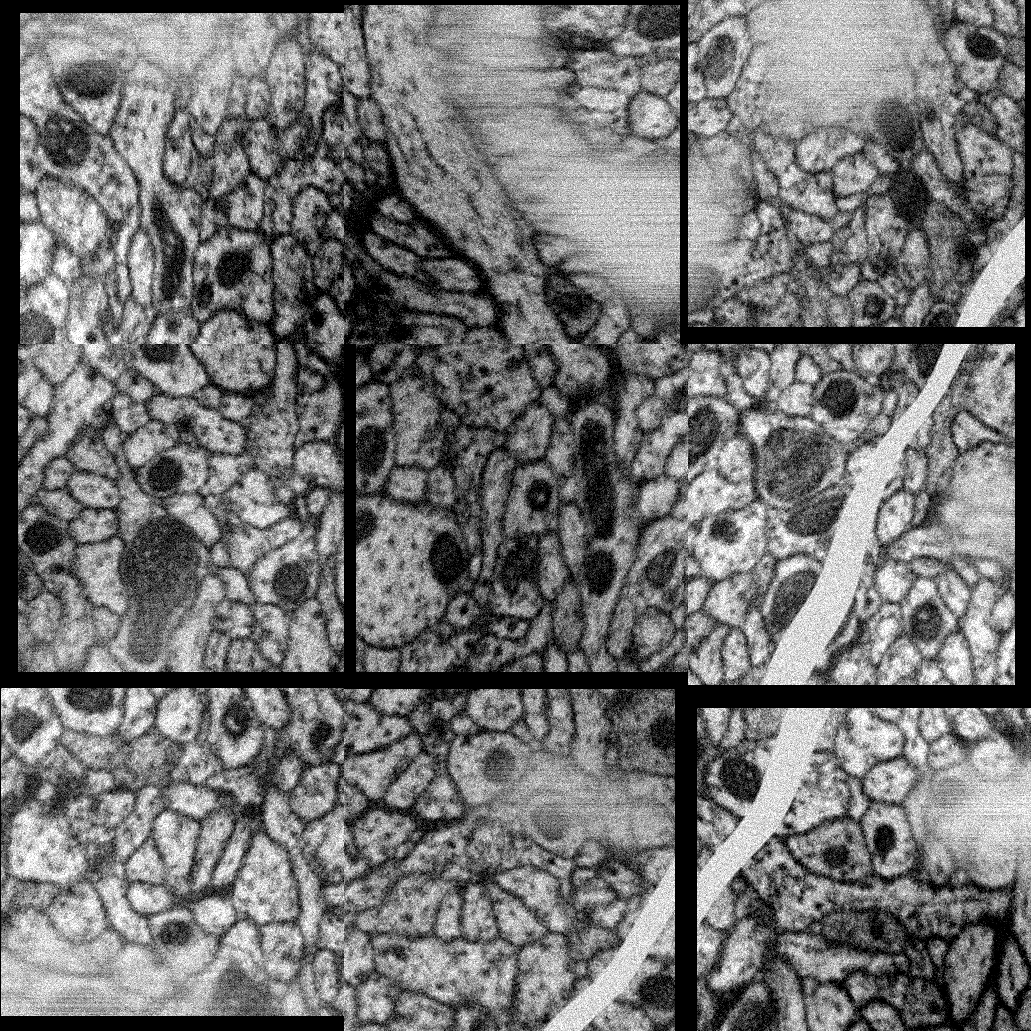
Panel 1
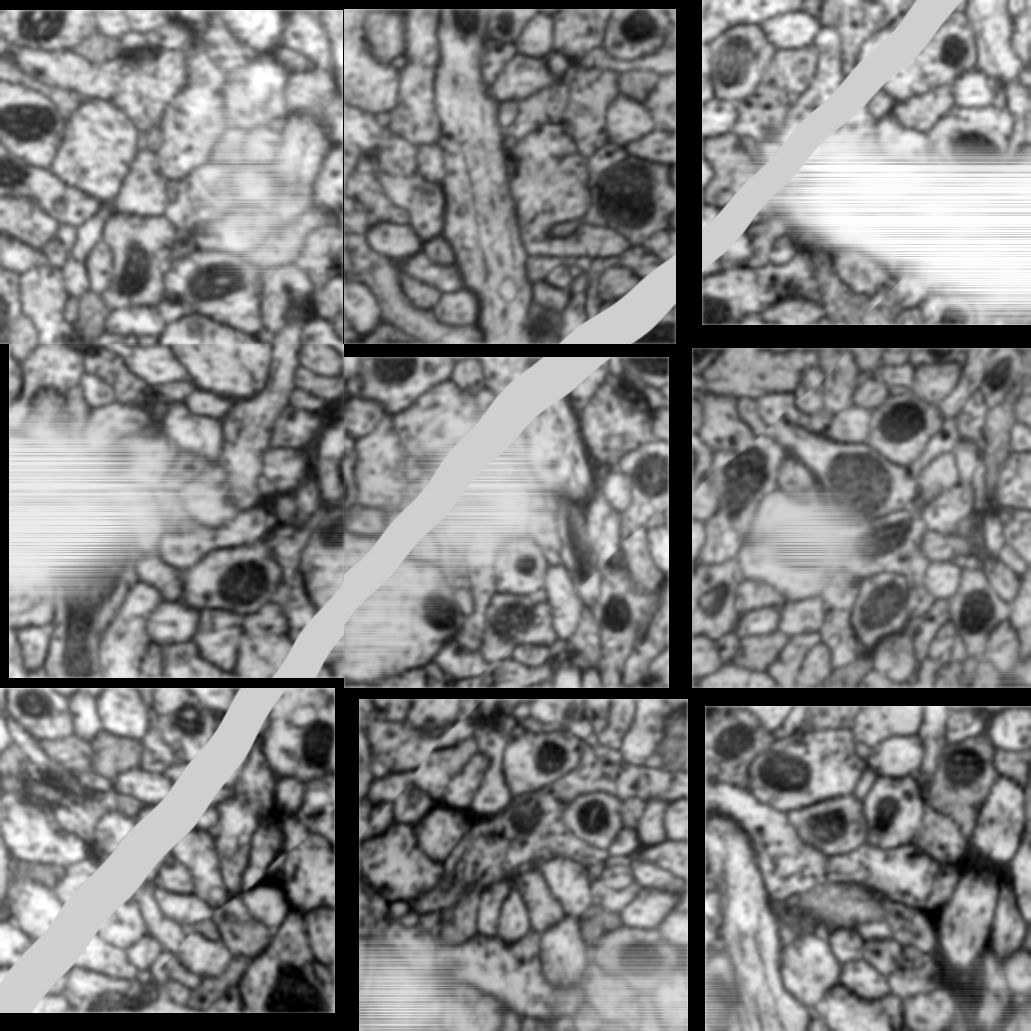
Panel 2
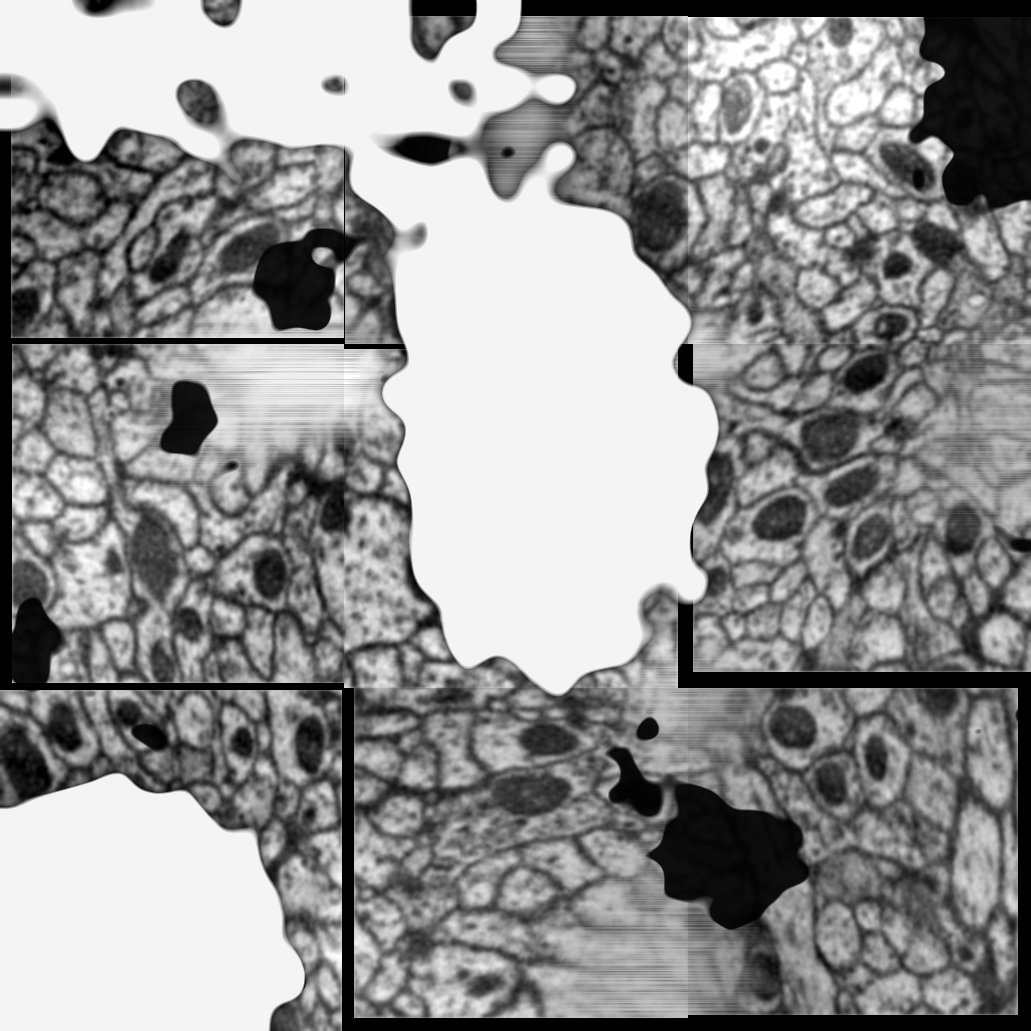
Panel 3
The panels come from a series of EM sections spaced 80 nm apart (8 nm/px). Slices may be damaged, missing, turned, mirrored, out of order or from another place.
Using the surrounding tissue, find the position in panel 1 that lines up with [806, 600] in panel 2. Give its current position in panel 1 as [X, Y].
[728, 582]

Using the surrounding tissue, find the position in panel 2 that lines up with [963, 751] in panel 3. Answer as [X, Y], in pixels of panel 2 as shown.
[981, 812]

